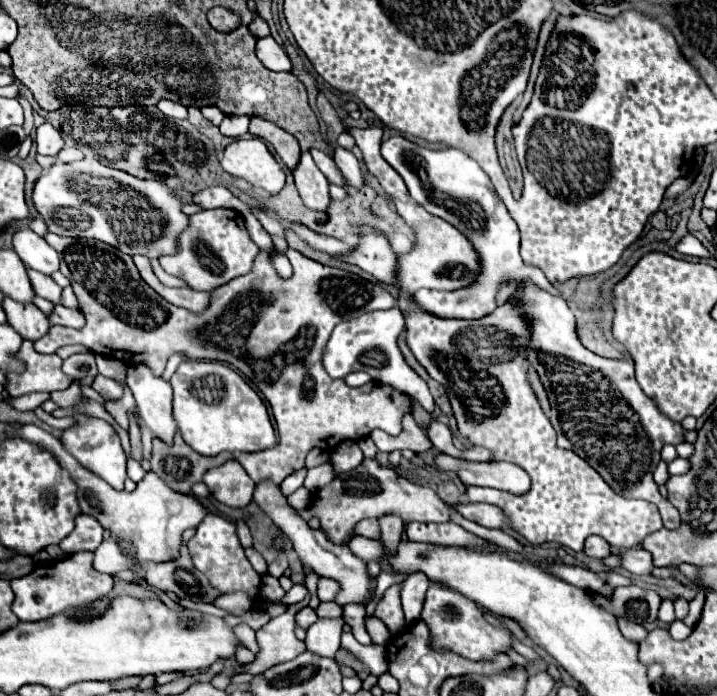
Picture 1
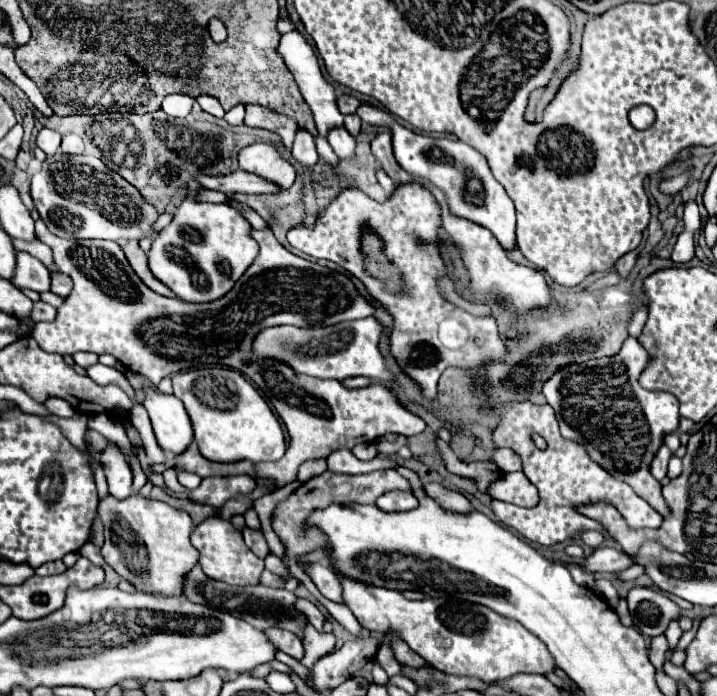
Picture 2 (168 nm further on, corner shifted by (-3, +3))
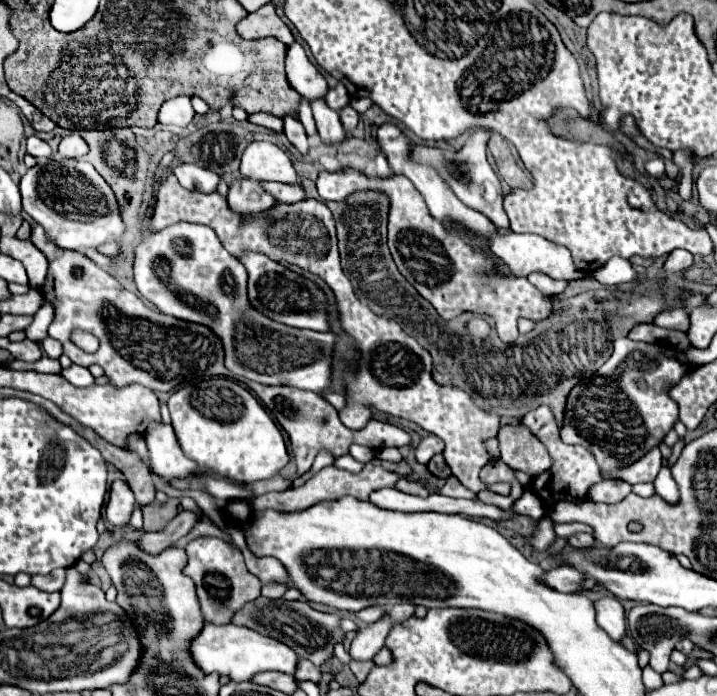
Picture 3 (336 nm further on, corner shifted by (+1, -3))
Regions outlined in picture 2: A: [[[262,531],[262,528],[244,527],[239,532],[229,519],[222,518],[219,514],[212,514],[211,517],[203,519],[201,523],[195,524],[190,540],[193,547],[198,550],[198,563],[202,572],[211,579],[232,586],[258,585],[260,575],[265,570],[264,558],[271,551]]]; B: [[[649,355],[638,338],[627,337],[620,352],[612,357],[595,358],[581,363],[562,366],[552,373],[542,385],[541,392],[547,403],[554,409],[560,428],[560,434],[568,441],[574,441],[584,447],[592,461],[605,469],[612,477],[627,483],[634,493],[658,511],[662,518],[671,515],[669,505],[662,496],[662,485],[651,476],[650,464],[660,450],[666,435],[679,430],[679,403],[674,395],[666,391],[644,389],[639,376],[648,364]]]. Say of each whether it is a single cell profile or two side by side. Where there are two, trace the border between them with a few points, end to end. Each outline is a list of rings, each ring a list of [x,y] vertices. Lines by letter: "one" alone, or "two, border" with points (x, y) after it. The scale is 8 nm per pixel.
A: two, border (241, 532), (244, 543), (263, 559)
B: one

